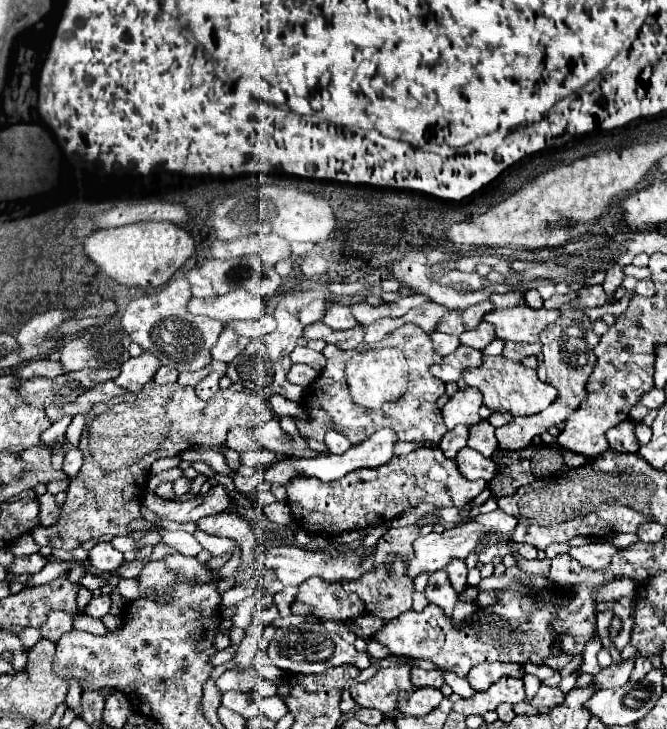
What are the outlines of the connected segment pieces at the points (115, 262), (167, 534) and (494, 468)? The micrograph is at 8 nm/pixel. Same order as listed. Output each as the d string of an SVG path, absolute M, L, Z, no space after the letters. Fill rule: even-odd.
M137 222L119 228L95 230L85 240L85 254L113 280L125 286L157 288L169 282L169 278L191 258L195 252L195 240L181 226L171 222Z
M164 531L161 537L165 544L176 546L179 553L185 556L196 557L203 550L194 535L185 531Z
M463 448L457 456L457 466L461 466L461 474L469 480L477 480L477 478L483 478L483 480L493 480L501 466L497 462L493 462L491 458L485 458L481 456L479 452L473 452L471 448Z

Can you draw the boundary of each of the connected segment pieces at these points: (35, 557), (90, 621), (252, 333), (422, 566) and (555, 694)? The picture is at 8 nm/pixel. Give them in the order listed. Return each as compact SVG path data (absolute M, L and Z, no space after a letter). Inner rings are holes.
M31 554L31 556L23 556L23 558L15 558L11 572L13 574L37 574L49 560L43 558L41 554Z
M87 614L75 616L73 630L83 630L83 632L89 632L93 636L105 636L107 634L107 628L103 626L103 622L99 618L91 618Z
M265 314L261 316L259 320L253 320L253 322L239 322L239 320L231 320L231 324L225 324L225 328L241 334L241 336L247 336L247 338L261 338L269 332L273 332L277 326L277 322L273 320L271 314Z
M497 508L497 510L489 512L489 514L479 514L477 518L469 520L465 524L459 524L459 526L455 526L451 530L445 530L443 534L431 532L427 536L419 536L419 540L415 540L415 544L413 544L415 556L413 556L411 564L409 564L409 576L415 578L421 572L437 572L437 570L445 568L455 558L463 558L465 560L471 552L477 550L477 546L481 546L483 538L493 536L493 534L497 534L497 536L509 536L515 530L517 522L519 520L515 516L509 516L509 514L505 514L503 510Z
M545 686L545 688L539 688L537 696L533 700L529 700L529 704L535 708L549 708L551 710L551 708L563 704L563 700L565 700L565 692L561 692L559 688Z

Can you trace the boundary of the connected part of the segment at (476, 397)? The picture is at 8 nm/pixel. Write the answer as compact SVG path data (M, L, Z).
M465 388L459 390L455 396L449 398L449 402L443 406L443 418L447 428L455 428L457 424L465 424L465 426L473 426L477 424L479 418L479 408L483 406L481 400L481 392L477 392L475 388Z

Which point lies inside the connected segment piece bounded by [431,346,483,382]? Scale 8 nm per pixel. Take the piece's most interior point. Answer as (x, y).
(451, 369)

